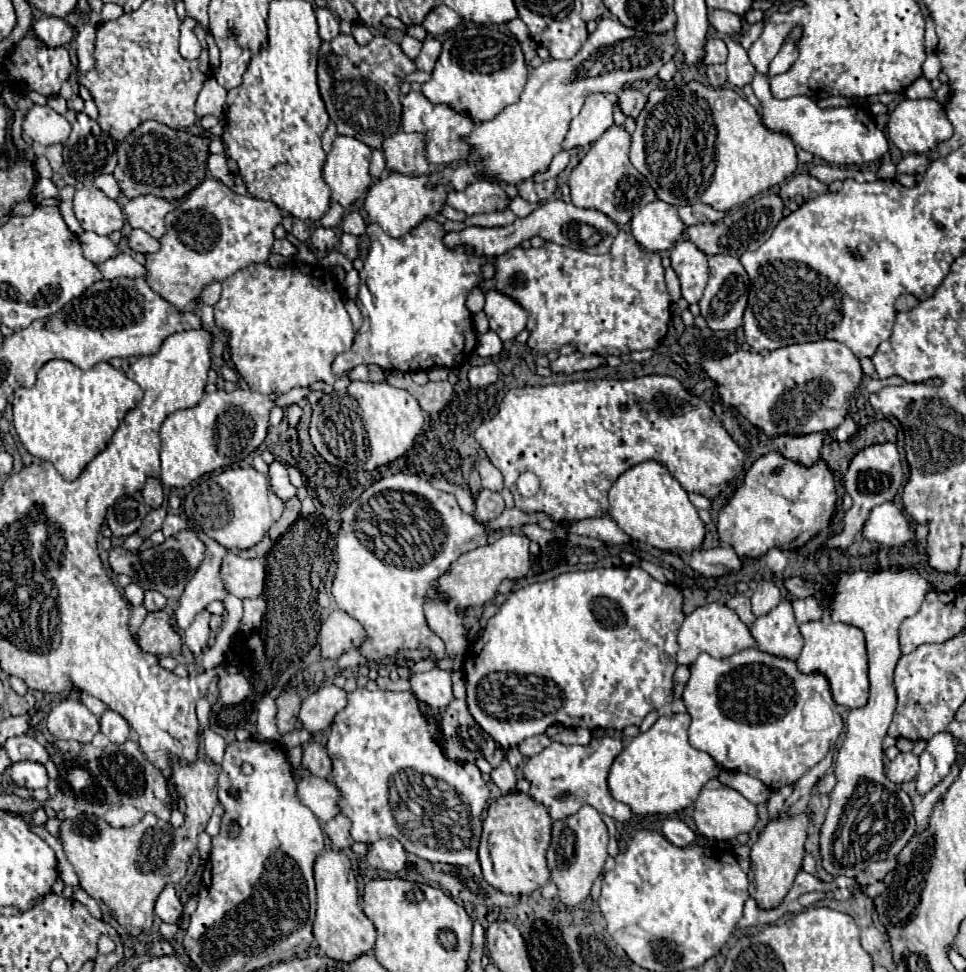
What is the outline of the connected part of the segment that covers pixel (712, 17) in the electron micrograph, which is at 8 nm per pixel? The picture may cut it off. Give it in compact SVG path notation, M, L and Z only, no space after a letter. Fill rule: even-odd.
M708 10L708 20L720 34L726 34L726 36L738 34L742 28L740 16L732 12L724 12L724 10Z

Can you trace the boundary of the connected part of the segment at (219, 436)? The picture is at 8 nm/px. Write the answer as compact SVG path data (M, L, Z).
M236 388L234 392L216 390L206 394L194 408L172 412L160 426L160 480L168 488L184 488L202 474L234 466L252 454L268 434L268 416L274 406L298 404L306 396L306 388L294 388L272 400L260 392Z

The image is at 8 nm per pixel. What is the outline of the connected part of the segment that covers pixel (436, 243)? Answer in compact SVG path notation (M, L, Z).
M424 220L408 234L400 238L388 236L378 224L368 224L366 234L370 238L368 258L364 260L364 268L360 270L360 292L356 296L356 306L362 312L362 328L354 340L354 346L336 356L332 364L332 372L336 378L348 376L348 372L360 364L376 364L382 370L428 370L430 366L446 366L454 368L462 364L476 348L476 334L472 328L472 316L464 306L464 300L480 282L480 268L486 264L486 258L476 258L466 252L466 248L446 250L442 246L442 236L446 234L442 224L436 220Z

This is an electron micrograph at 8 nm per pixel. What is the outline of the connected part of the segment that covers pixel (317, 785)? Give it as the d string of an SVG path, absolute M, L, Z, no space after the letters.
M308 774L298 782L298 800L308 806L312 814L322 822L328 822L338 814L338 796L340 792L336 792L336 786L326 778Z

